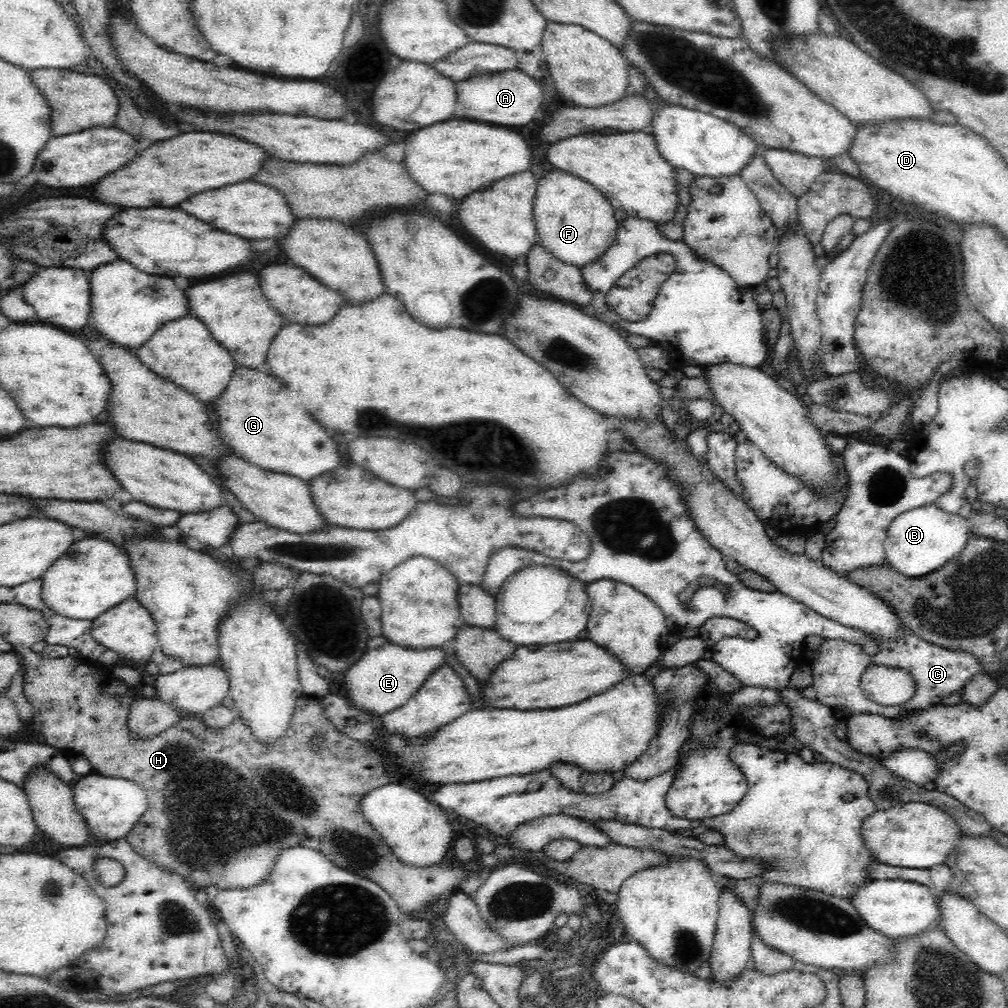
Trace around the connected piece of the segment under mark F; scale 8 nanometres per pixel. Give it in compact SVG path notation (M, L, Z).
M558 169L542 174L536 184L533 213L538 243L578 269L596 262L616 240L619 212L595 186Z

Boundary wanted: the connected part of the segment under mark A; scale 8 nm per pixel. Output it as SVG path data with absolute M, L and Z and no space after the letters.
M520 69L492 72L484 76L474 76L470 80L462 80L456 84L456 92L458 92L458 104L462 104L464 114L468 118L502 126L524 126L532 122L544 102L540 82L526 76Z

